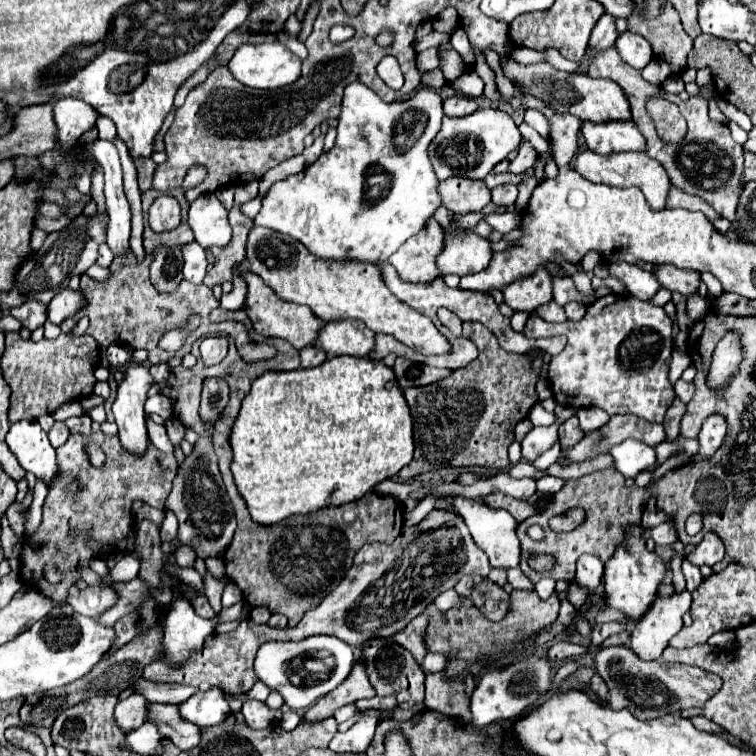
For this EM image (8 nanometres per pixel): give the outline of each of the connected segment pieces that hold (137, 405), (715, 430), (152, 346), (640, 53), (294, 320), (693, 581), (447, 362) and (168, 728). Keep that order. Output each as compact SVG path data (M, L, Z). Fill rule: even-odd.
M129 362L125 378L117 386L117 398L111 410L119 426L119 440L131 454L143 454L149 444L145 428L145 402L147 390L153 382L155 380L145 366Z
M709 416L705 418L703 422L703 428L699 432L699 456L703 460L709 460L721 446L723 438L725 438L725 432L727 432L727 424L725 424L725 418L723 416Z
M195 164L191 166L191 172L187 172L185 176L185 182L183 186L179 188L173 188L168 195L175 197L181 206L181 224L179 228L175 230L167 230L167 232L153 232L149 228L149 222L147 222L147 210L149 206L153 204L153 200L157 196L161 196L161 192L157 190L147 190L143 194L143 210L145 210L145 232L143 232L143 246L145 246L145 258L143 262L137 262L137 256L133 254L133 250L125 250L123 254L115 254L109 270L111 270L111 278L103 280L103 282L97 282L93 278L89 278L87 274L81 276L81 290L85 292L85 298L89 300L89 306L83 308L81 312L77 312L75 316L67 318L63 324L61 324L61 330L65 334L71 334L75 324L79 322L79 318L87 316L89 318L89 328L85 330L85 334L93 336L97 340L97 344L101 346L101 350L107 350L107 346L112 343L122 342L129 344L131 348L145 348L149 352L149 362L151 364L159 364L159 362L167 362L171 360L173 356L185 356L191 352L193 342L202 336L217 336L220 333L217 330L217 325L213 322L209 322L209 314L213 308L219 306L219 300L215 300L213 296L213 290L203 286L203 284L189 284L187 280L183 280L177 290L173 292L157 292L155 286L149 282L149 248L151 244L179 244L183 240L183 232L181 230L191 230L189 224L187 224L187 210L189 210L189 202L185 199L185 192L189 188L195 188L199 186L207 176L207 168L201 166L201 164ZM191 314L199 314L201 316L201 323L189 338L185 342L185 346L177 352L163 352L159 348L159 338L173 330L173 328L179 328L179 326L185 326L189 316Z
M623 32L617 38L615 48L623 56L623 60L637 70L643 70L653 60L651 44L643 36L637 36L633 32Z
M239 264L239 266L245 272L245 280L247 280L247 286L249 286L245 304L247 304L247 314L253 322L255 332L265 336L265 338L283 338L297 350L303 350L305 346L317 346L317 336L319 336L321 328L325 326L325 322L317 320L317 316L313 316L313 312L309 308L281 300L273 292L273 288L269 288L257 274L247 270L247 264Z
M685 560L685 562L683 562L683 574L685 574L685 578L687 578L687 588L689 588L689 592L693 592L695 588L699 588L703 576L701 576L701 572L699 572L697 566L691 566L689 560Z
M447 332L447 338L449 342L453 344L453 352L451 356L429 356L429 358L421 358L421 360L415 360L415 362L421 362L421 364L429 364L429 366L437 366L437 368L449 368L449 370L455 370L459 366L465 366L467 362L475 360L477 358L477 348L471 340L459 336L451 336Z
M153 704L149 712L151 720L157 720L157 726L161 728L161 734L167 736L177 748L191 750L201 742L201 728L187 724L187 720L181 720L177 706L169 704Z

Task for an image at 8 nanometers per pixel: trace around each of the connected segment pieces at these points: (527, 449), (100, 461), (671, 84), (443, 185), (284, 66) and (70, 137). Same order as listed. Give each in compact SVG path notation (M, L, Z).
M551 424L547 428L533 428L521 442L523 458L527 462L533 462L537 456L549 450L557 442L557 430L559 430L559 424Z
M87 444L85 452L87 452L87 458L89 458L91 466L99 468L99 466L103 466L103 464L105 464L105 452L103 452L97 444Z
M673 76L673 78L667 78L667 80L661 84L661 88L663 88L665 92L671 92L671 94L681 94L681 92L685 90L685 84L683 84L681 76Z
M453 176L439 182L439 192L443 206L453 214L481 212L491 202L491 192L483 180L461 180L459 176Z
M277 40L271 44L243 44L243 46L239 46L227 66L241 84L257 88L257 90L275 90L275 88L293 84L301 76L301 60L287 46L283 46Z
M59 98L59 100L55 102L55 106L53 106L53 114L55 114L57 130L59 130L57 140L63 142L63 144L67 144L67 146L69 146L69 144L75 144L75 140L77 140L81 134L85 134L85 132L95 124L95 120L97 120L97 110L91 108L89 104L85 104L83 100L79 100L79 98Z

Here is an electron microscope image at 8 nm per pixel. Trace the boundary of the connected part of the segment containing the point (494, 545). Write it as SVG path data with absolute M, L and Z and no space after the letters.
M455 498L455 508L459 512L459 516L463 516L475 544L489 556L489 562L493 568L501 568L501 570L509 570L509 568L517 568L519 566L519 540L515 534L517 522L513 520L513 516L501 508L489 508L477 500L467 500L467 498Z

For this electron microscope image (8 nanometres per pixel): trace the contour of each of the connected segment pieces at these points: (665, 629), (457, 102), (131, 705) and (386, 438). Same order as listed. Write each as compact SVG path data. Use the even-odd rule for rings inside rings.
M685 590L671 598L657 598L655 604L631 628L631 650L641 660L657 660L669 640L681 630L683 614L691 608L691 594Z
M451 96L443 102L443 110L447 116L469 116L471 112L475 112L479 108L477 100L467 98L467 96Z
M133 694L127 700L121 700L115 708L115 720L121 726L121 730L127 732L129 728L141 726L147 720L149 706L149 700L141 694Z
M337 356L337 358L331 358L315 368L299 368L299 370L291 370L291 372L269 370L253 382L253 388L251 388L249 396L245 396L241 410L239 410L239 416L231 428L229 444L233 448L231 472L235 478L237 492L245 500L245 504L251 512L251 518L257 524L271 526L271 524L279 524L281 520L285 520L293 514L309 514L309 512L317 512L317 510L327 508L327 506L341 506L341 504L355 502L355 500L363 498L367 492L371 492L379 482L395 476L403 466L407 466L413 460L413 450L415 450L413 432L411 432L413 420L409 416L409 406L405 404L401 388L395 382L395 378L389 380L389 372L393 372L393 370L387 368L383 362L375 362L371 358L361 360L361 358L353 358L353 356Z

